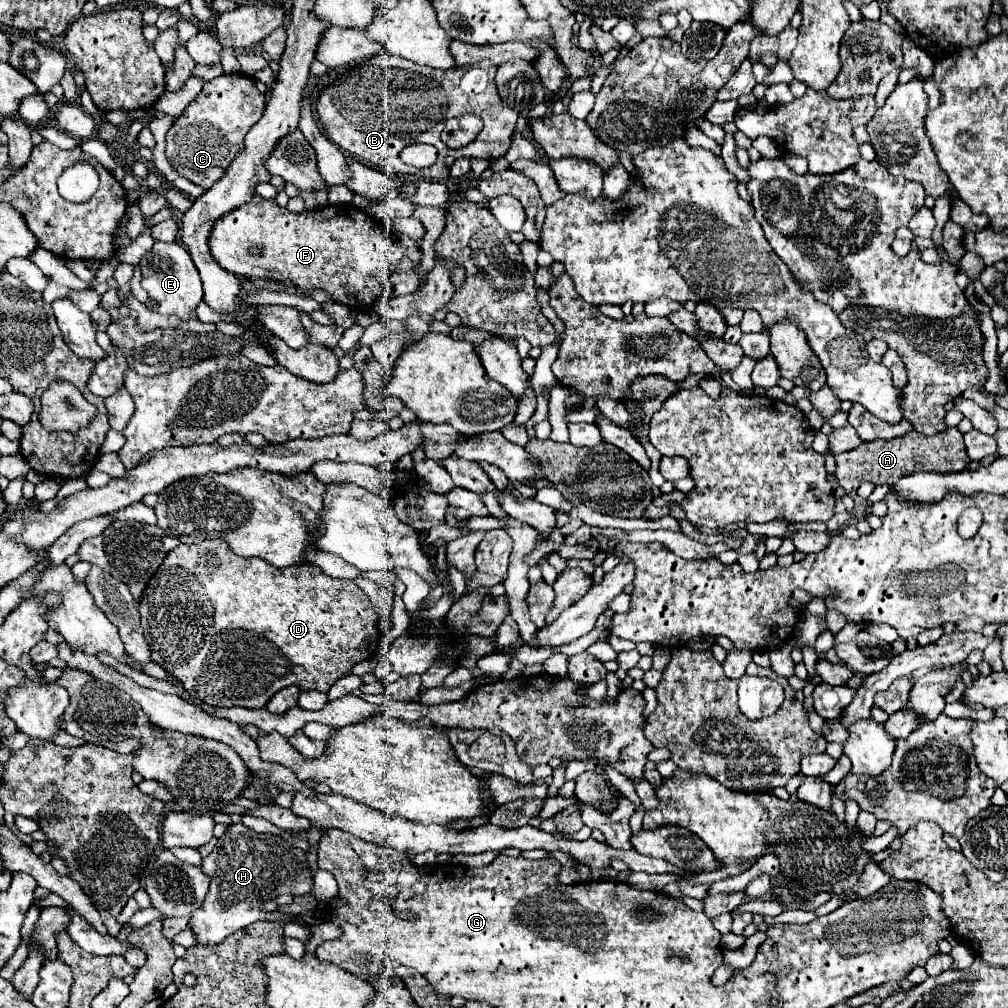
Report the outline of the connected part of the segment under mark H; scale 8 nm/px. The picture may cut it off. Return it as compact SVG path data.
M230 824L218 838L214 850L202 860L202 870L212 878L210 892L200 910L190 918L198 944L220 944L226 936L264 920L262 902L280 894L304 896L312 890L312 872L306 852L286 842L282 836L258 834L240 824Z

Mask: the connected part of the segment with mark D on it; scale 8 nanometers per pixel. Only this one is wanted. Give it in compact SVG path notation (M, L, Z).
M204 540L198 544L180 544L172 552L168 552L164 562L160 564L158 572L154 572L154 576L148 580L146 594L142 594L142 602L138 602L138 610L140 610L140 622L144 628L144 636L146 636L146 644L150 648L152 662L160 664L168 674L178 678L192 696L200 698L206 704L220 706L220 708L222 706L264 708L268 704L268 700L280 688L286 688L286 686L298 686L302 692L308 692L308 690L328 692L330 686L338 678L350 674L354 664L372 658L380 646L378 610L370 602L370 598L364 594L364 590L360 590L352 580L330 578L314 564L294 564L290 568L274 568L272 564L266 564L266 560L262 560L262 558L238 558L224 540Z

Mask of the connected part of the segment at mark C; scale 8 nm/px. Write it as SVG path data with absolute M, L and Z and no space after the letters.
M222 74L204 84L202 92L184 108L166 134L166 156L172 168L190 182L212 188L244 148L244 136L262 118L266 96L258 92L252 76Z

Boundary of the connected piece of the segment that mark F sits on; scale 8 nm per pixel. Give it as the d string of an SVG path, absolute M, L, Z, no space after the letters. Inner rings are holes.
M252 196L248 204L216 222L210 236L210 252L224 270L236 276L274 282L292 280L302 292L324 290L338 304L368 310L392 296L390 278L400 260L408 258L420 264L422 258L422 250L398 246L380 225L352 204L292 214L274 200Z

